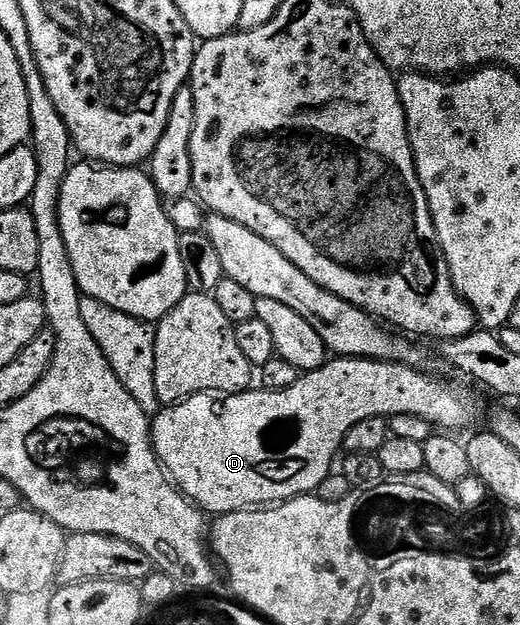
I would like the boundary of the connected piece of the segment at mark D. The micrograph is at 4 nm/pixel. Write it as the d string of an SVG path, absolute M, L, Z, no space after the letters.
M335 357L328 360L320 368L307 370L292 384L292 388L283 390L268 390L265 388L251 388L243 390L240 394L227 394L225 396L215 396L213 393L193 394L190 398L183 398L177 404L167 405L159 409L153 415L150 428L150 437L154 444L154 455L161 462L163 470L166 471L171 482L198 507L199 510L210 516L221 516L231 514L237 510L249 510L261 507L263 504L277 504L285 502L288 498L301 498L304 494L314 494L318 485L332 473L330 466L339 457L342 450L344 436L348 436L348 428L353 428L355 424L360 424L360 420L368 420L368 416L377 418L392 419L398 414L418 415L428 420L431 427L450 428L446 426L470 426L478 418L478 402L466 390L461 390L458 386L453 386L450 382L441 382L438 378L433 378L430 374L425 374L425 369L417 366L405 366L403 362L378 362L374 358L340 358Z

